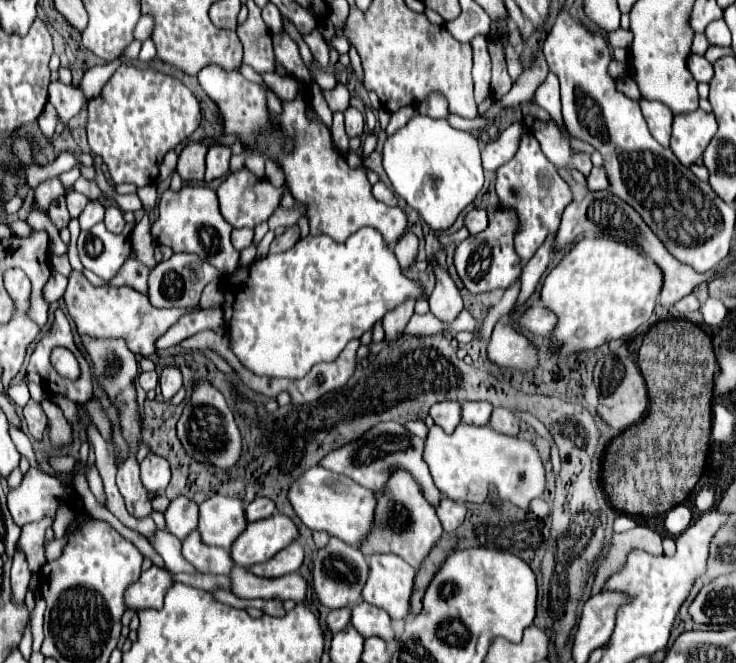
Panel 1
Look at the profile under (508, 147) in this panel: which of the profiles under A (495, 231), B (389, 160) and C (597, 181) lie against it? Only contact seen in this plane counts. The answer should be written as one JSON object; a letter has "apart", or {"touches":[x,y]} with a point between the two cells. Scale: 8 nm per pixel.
{"A":"apart","B":{"touches":[481,160]},"C":"apart"}

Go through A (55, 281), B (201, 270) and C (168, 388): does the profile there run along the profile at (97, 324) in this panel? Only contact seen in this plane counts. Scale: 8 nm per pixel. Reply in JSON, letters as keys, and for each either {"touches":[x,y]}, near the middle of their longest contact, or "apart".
{"A":{"touches":[65,288]},"B":{"touches":[166,307]},"C":"apart"}

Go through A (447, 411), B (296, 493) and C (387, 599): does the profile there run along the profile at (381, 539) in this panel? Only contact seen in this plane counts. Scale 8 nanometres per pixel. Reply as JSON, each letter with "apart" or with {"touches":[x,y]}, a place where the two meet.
{"A":"apart","B":{"touches":[373,518]},"C":{"touches":[394,554]}}

